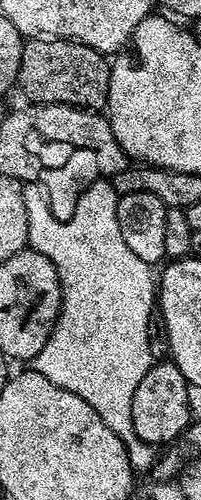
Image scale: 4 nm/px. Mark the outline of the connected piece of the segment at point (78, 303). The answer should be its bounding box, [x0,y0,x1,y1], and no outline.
[29,207,156,472]

